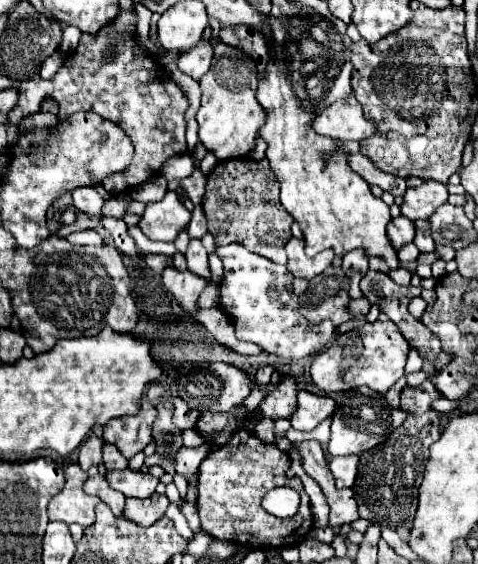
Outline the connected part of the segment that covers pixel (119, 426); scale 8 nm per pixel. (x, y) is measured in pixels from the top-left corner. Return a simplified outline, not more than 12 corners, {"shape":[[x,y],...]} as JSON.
{"shape":[[155,406],[113,418],[103,440],[131,460],[151,442]]}

